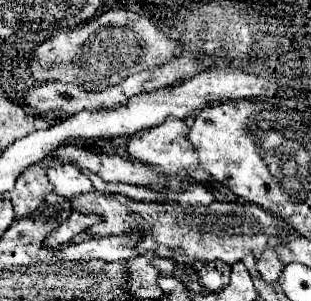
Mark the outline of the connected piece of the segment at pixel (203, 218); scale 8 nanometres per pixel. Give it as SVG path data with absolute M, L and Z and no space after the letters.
M89 192L85 196L71 200L73 210L79 212L101 212L105 220L97 224L97 228L89 228L91 234L97 236L113 236L117 232L125 232L129 224L141 224L149 236L137 248L139 254L153 252L153 254L169 254L171 248L179 248L181 254L173 254L181 264L193 264L197 260L213 262L223 260L227 264L235 264L241 258L261 252L265 248L267 236L277 232L275 218L255 204L237 204L237 202L219 202L215 200L211 206L199 208L179 208L177 204L155 204L155 202L135 202L121 194L103 194L103 192Z

